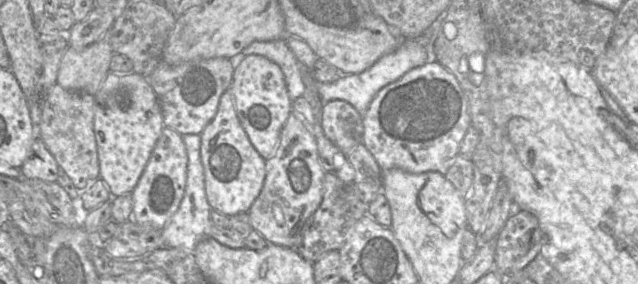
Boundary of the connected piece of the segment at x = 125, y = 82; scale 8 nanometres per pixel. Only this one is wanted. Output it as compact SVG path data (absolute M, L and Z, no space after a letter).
M112 71L107 74L94 97L94 132L100 164L100 179L105 182L113 197L132 193L164 128L158 97L148 78L135 72L114 73Z

